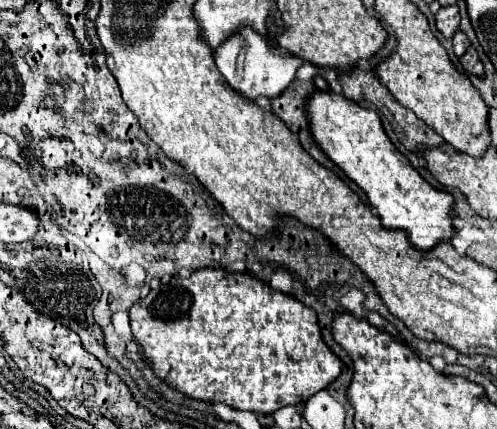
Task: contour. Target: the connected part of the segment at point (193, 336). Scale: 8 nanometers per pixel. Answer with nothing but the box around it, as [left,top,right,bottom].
[130,267,342,413]

